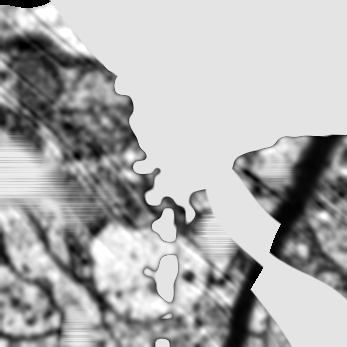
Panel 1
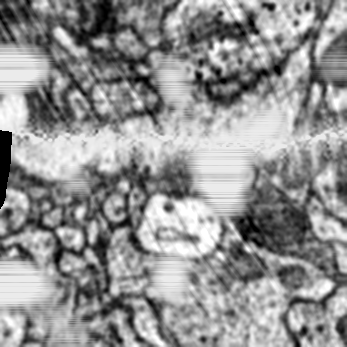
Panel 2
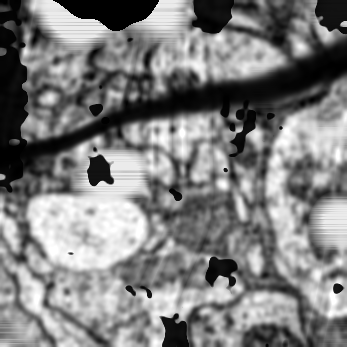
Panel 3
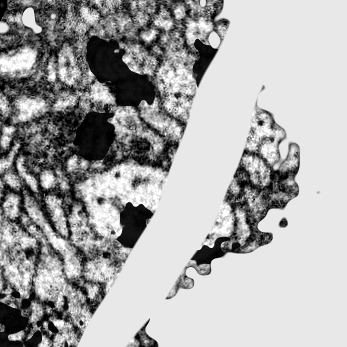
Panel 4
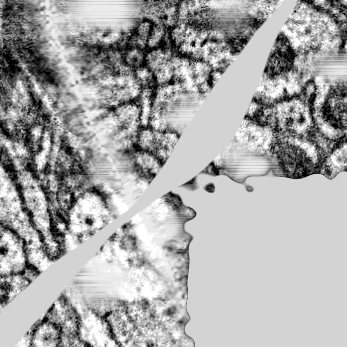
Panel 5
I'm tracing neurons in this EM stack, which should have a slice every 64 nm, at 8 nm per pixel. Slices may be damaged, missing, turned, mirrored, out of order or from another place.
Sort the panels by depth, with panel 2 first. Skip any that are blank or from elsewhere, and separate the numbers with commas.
2, 4, 3, 5, 1

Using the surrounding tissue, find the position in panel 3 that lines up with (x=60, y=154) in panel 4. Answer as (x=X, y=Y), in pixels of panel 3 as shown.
(x=17, y=186)

